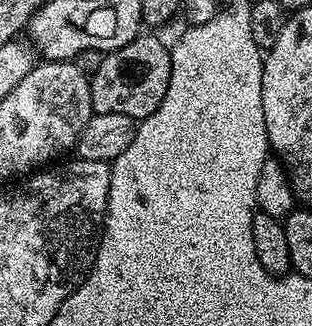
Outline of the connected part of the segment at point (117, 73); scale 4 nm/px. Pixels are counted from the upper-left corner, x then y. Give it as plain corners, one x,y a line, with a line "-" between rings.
139,36
119,50
109,51
90,78
90,103
94,114
123,113
135,120
147,118
160,108
170,87
174,55
158,38

